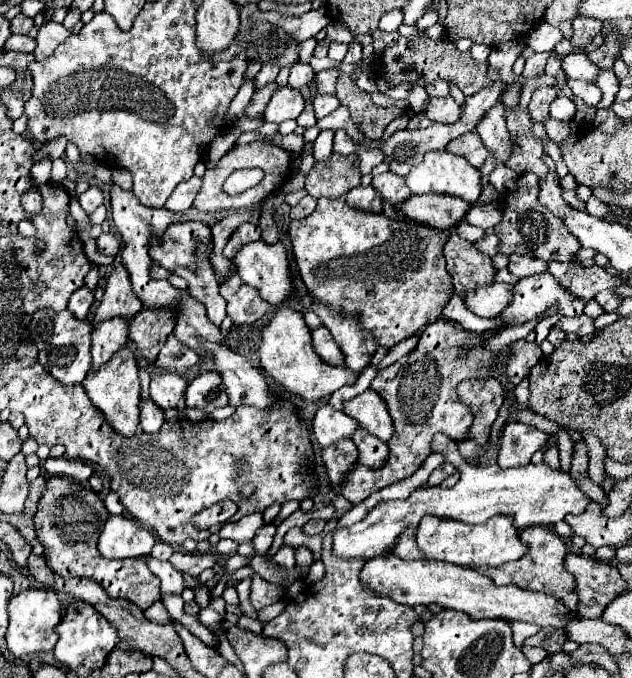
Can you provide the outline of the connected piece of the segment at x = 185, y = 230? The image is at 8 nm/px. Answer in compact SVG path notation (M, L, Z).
M195 221L173 223L165 229L163 235L151 233L149 255L155 263L169 271L173 271L175 265L195 269L197 241L211 243L211 229L205 223Z

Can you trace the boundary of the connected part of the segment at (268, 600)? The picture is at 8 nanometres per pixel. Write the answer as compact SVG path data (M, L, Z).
M253 573L251 579L253 579L253 585L251 585L251 595L249 595L249 599L251 599L251 605L253 605L257 611L263 609L263 607L267 607L267 605L277 603L277 601L283 597L283 587L279 587L279 585L275 585L275 583L267 583L267 581L261 579L257 573Z

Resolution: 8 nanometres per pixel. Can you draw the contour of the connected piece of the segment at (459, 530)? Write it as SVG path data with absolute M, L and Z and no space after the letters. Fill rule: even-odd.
M499 515L483 525L469 525L455 519L441 517L423 517L417 527L417 545L427 559L447 561L461 567L499 567L507 561L521 559L527 547L519 541L519 531L513 527L511 515Z

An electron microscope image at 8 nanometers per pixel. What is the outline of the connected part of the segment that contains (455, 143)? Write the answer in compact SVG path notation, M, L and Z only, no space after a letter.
M475 131L465 133L465 135L457 137L457 139L453 139L453 141L447 145L447 151L465 157L465 159L467 159L473 167L477 167L477 169L485 163L487 155L489 155L487 147L481 143L481 139L479 139L479 135L477 135Z

